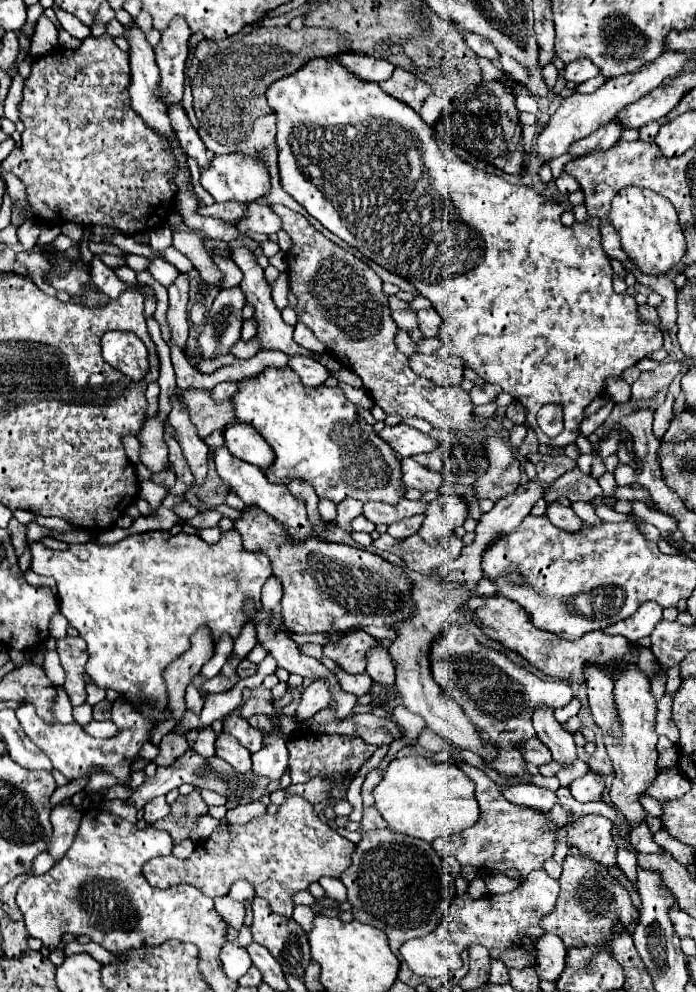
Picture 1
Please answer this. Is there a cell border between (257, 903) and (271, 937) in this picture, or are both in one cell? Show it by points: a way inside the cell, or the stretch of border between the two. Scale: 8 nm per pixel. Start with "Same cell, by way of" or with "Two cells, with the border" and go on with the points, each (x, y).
Same cell, by way of (259, 924)

